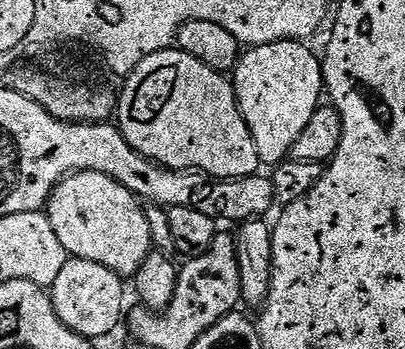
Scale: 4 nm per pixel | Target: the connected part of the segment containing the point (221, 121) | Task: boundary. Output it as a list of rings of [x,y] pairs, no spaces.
[[[177,47],[156,51],[156,55],[148,55],[148,59],[135,67],[123,85],[126,86],[122,93],[120,89],[116,101],[116,124],[124,139],[128,139],[130,146],[140,151],[140,155],[166,169],[197,171],[210,179],[253,177],[259,172],[256,143],[252,143],[248,123],[244,123],[238,109],[233,84],[223,74],[200,63],[200,59]]]

